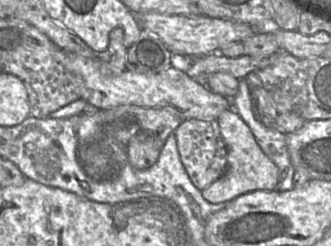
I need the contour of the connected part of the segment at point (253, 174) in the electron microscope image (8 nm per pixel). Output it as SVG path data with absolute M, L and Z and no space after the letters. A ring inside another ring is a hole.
M225 110L217 118L220 133L228 151L227 170L223 176L202 191L205 200L212 204L233 201L252 191L274 191L279 181L276 165L265 155L249 126L235 110Z

